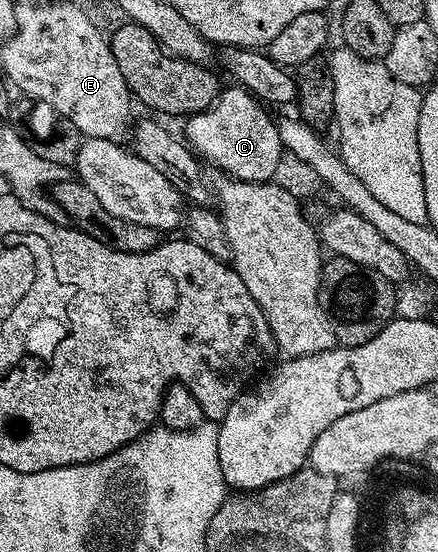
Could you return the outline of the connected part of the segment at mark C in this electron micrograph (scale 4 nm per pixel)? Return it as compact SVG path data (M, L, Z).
M230 86L215 100L211 108L196 112L185 121L184 139L195 156L207 165L223 168L227 177L249 184L264 184L275 179L278 163L284 157L278 124L269 116L267 105L241 86Z

